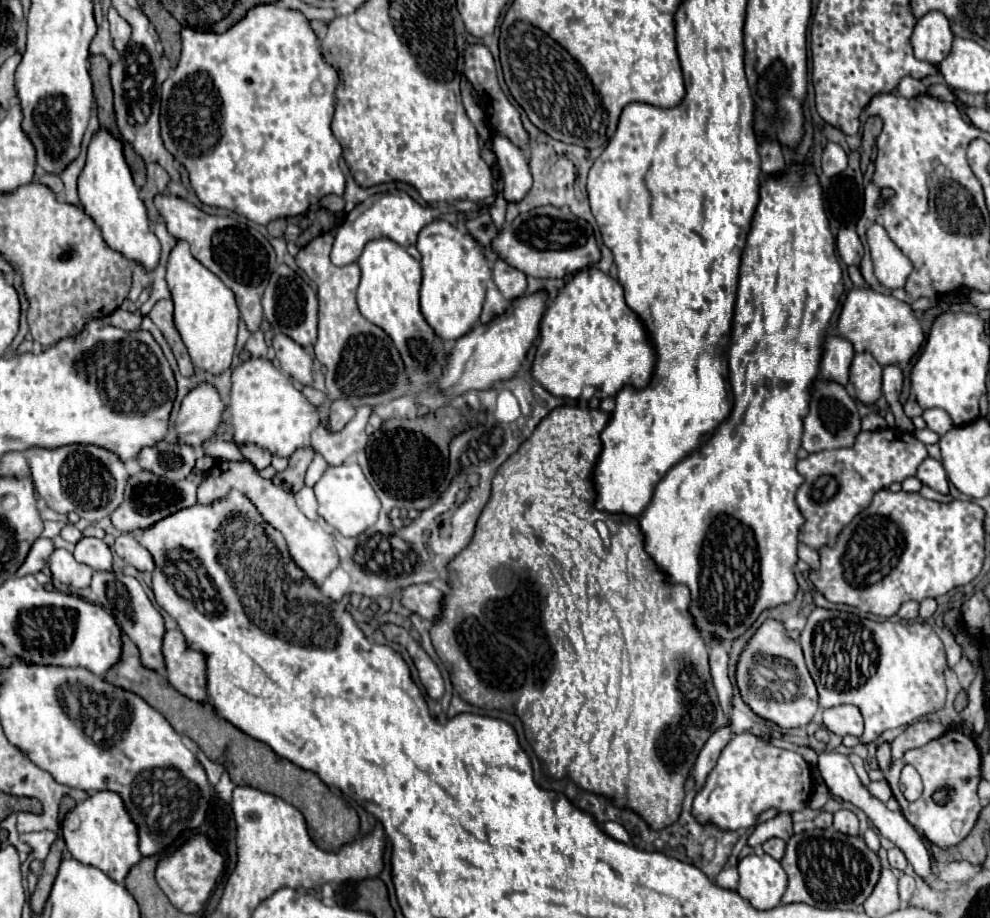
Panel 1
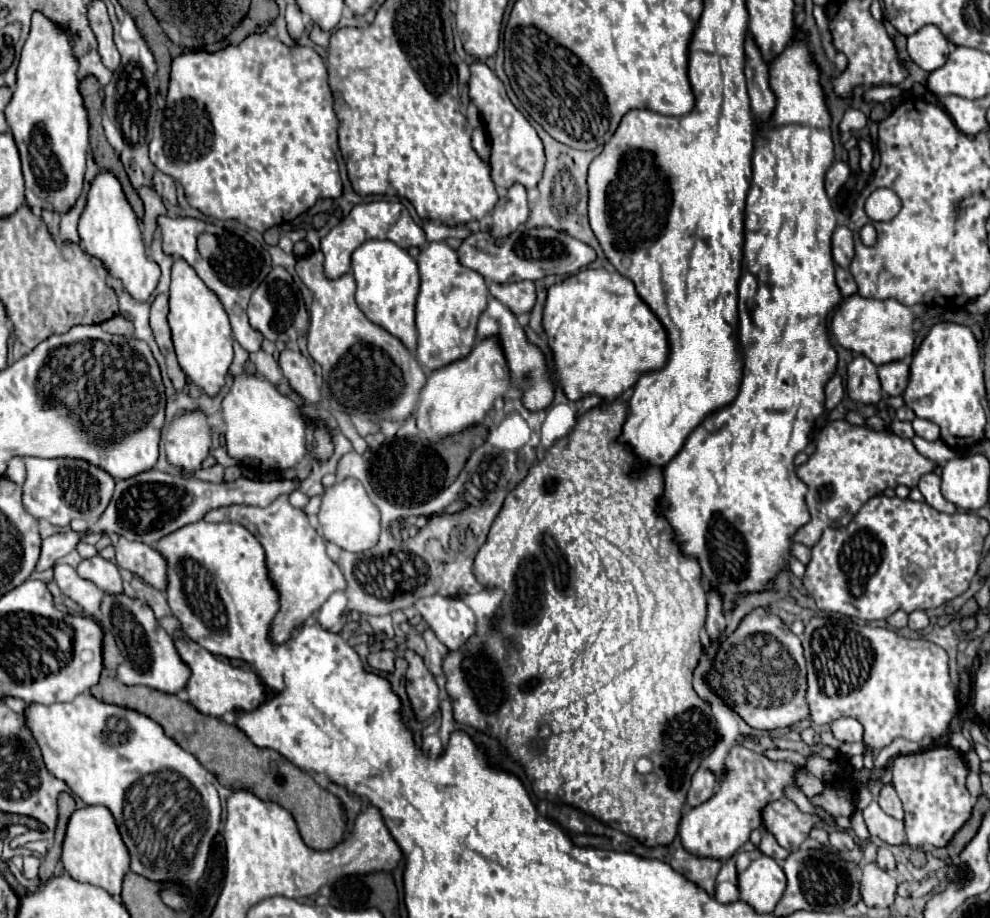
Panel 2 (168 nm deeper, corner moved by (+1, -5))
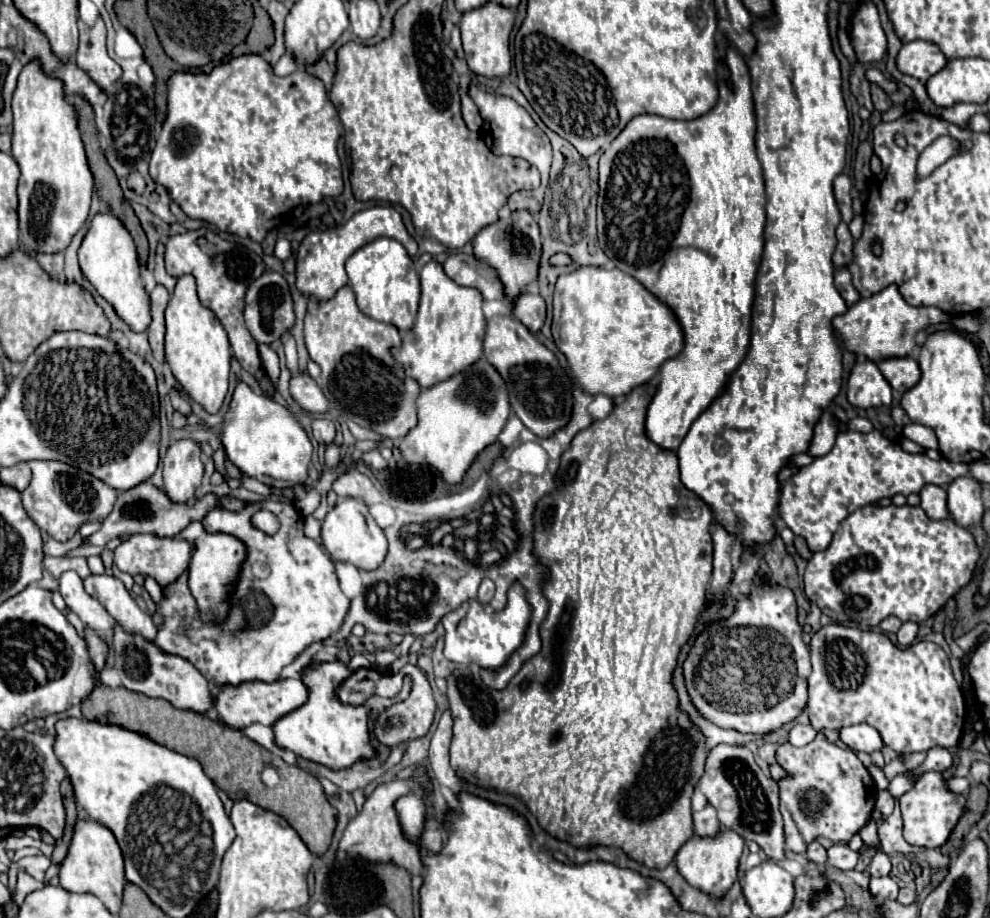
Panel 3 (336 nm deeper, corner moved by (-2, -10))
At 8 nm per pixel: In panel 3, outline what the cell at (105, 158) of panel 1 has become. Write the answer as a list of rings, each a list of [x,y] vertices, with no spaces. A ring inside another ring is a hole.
[[[102,211],[94,215],[90,229],[78,249],[78,259],[86,279],[106,301],[112,303],[116,313],[130,325],[130,329],[144,331],[150,323],[150,297],[140,277],[140,263],[134,239],[124,223],[120,223],[120,219],[112,215],[112,211]]]

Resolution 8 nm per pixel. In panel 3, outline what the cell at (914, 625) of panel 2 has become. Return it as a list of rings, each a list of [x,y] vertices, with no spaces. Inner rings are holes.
[[[904,623],[902,627],[900,627],[900,631],[896,633],[896,637],[898,637],[898,645],[912,645],[912,641],[916,639],[916,635],[918,635],[918,625],[916,623]]]

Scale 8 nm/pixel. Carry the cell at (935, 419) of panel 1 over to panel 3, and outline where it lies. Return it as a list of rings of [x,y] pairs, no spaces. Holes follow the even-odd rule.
[[[910,423],[904,427],[904,437],[922,445],[924,449],[938,449],[938,439],[936,439],[936,433],[926,427],[926,425],[918,425],[918,423]]]

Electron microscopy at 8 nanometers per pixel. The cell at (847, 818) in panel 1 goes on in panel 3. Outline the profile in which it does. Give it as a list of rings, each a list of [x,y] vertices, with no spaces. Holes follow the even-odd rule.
[[[836,843],[828,849],[828,863],[838,869],[854,869],[858,861],[858,853],[852,851],[846,843]]]

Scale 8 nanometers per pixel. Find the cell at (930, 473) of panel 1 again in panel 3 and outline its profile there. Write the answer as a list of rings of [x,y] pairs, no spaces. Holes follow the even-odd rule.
[[[928,485],[920,491],[920,507],[926,511],[930,519],[948,519],[948,507],[946,507],[946,491],[938,485]]]

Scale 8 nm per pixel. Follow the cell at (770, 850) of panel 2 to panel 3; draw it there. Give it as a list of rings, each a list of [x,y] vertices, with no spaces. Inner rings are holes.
[[[718,745],[706,759],[706,771],[700,779],[700,787],[710,805],[718,811],[718,819],[724,827],[738,831],[746,841],[756,841],[760,849],[774,861],[786,859],[784,853],[784,823],[778,809],[780,791],[778,783],[766,777],[756,765],[752,753],[746,747]]]

